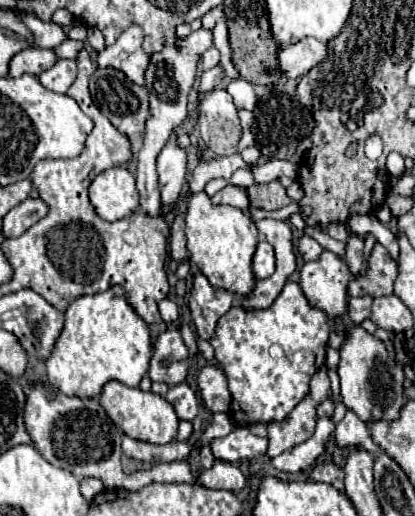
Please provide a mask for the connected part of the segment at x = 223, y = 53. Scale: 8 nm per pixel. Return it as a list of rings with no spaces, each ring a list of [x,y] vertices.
[[[220,19],[216,23],[216,27],[212,29],[212,35],[214,35],[214,47],[220,51],[220,63],[224,67],[224,73],[230,79],[238,77],[238,73],[236,73],[236,69],[232,65],[232,59],[230,59],[230,53],[232,51],[230,51],[230,45],[228,45],[228,27],[226,27],[226,21],[224,19]]]

